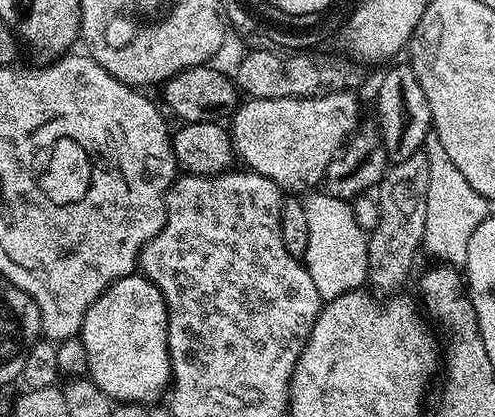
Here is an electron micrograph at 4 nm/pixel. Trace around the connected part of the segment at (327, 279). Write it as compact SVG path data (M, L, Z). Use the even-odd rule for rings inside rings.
M318 192L313 199L305 202L307 212L307 252L303 259L309 269L315 288L323 300L338 298L352 290L360 290L366 285L369 269L367 268L366 231L361 231L357 218L348 201L333 198L324 192Z

